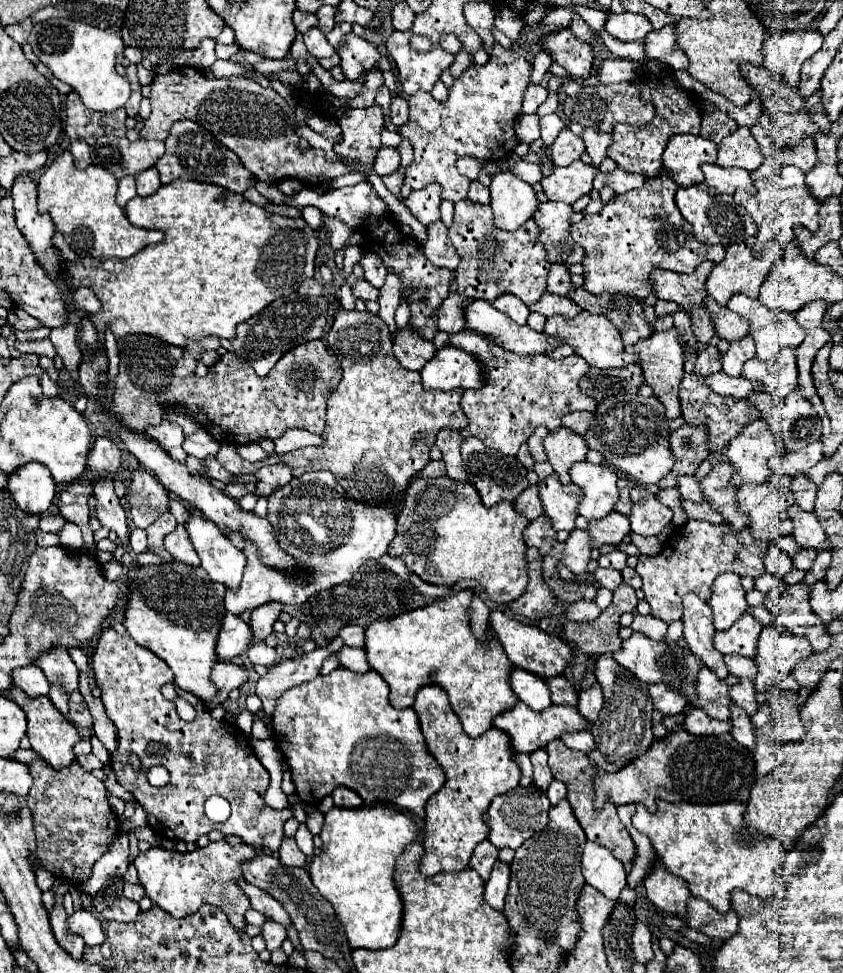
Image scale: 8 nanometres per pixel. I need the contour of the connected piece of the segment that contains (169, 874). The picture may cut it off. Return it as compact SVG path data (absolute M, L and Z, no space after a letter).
M221 839L221 841L209 843L207 847L197 847L191 853L179 853L179 851L169 851L169 849L163 849L163 847L151 847L147 853L139 853L135 857L133 865L137 867L139 883L145 887L147 897L157 907L161 907L163 911L171 913L173 917L185 917L185 915L197 911L199 905L213 903L213 905L221 907L229 915L229 921L237 929L243 929L245 927L245 911L251 907L251 903L249 903L249 897L239 889L239 879L243 877L241 875L241 861L249 861L249 859L255 859L255 857L257 857L255 847L245 845L245 843L241 843L241 845L229 845L229 843L225 843Z

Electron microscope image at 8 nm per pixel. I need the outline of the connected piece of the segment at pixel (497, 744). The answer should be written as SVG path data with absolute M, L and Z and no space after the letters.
M425 685L417 691L413 709L419 715L421 731L429 753L441 763L447 781L427 801L425 817L425 855L421 859L421 873L431 877L437 873L463 871L469 865L477 843L487 839L489 827L485 827L483 815L495 795L507 793L519 785L521 769L515 763L515 751L509 749L509 735L501 729L491 727L481 737L473 739L465 735L461 721L449 707L445 689L439 685Z

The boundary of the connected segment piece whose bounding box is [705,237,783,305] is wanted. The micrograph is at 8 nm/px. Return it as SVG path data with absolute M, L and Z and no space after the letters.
M749 237L747 243L741 241L741 243L735 243L735 245L725 247L725 257L723 257L723 261L717 263L717 265L713 267L713 271L709 273L707 283L705 283L707 293L713 295L721 305L725 305L735 293L745 293L745 295L757 299L759 287L761 287L761 283L765 281L767 273L771 271L773 265L781 263L783 253L781 253L777 241L769 241L767 247L763 249L761 257L755 257L755 255L753 255L753 243L755 243L755 237Z

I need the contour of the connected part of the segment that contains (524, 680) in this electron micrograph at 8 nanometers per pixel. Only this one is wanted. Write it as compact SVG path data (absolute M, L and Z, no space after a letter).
M517 667L511 671L511 687L519 695L519 699L525 705L529 705L533 711L543 711L553 705L549 685L539 675L533 675Z

